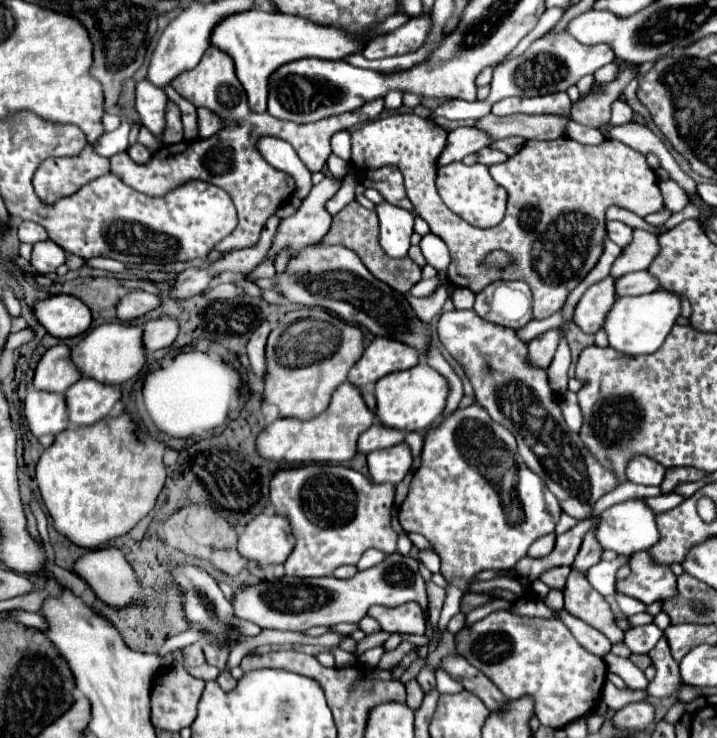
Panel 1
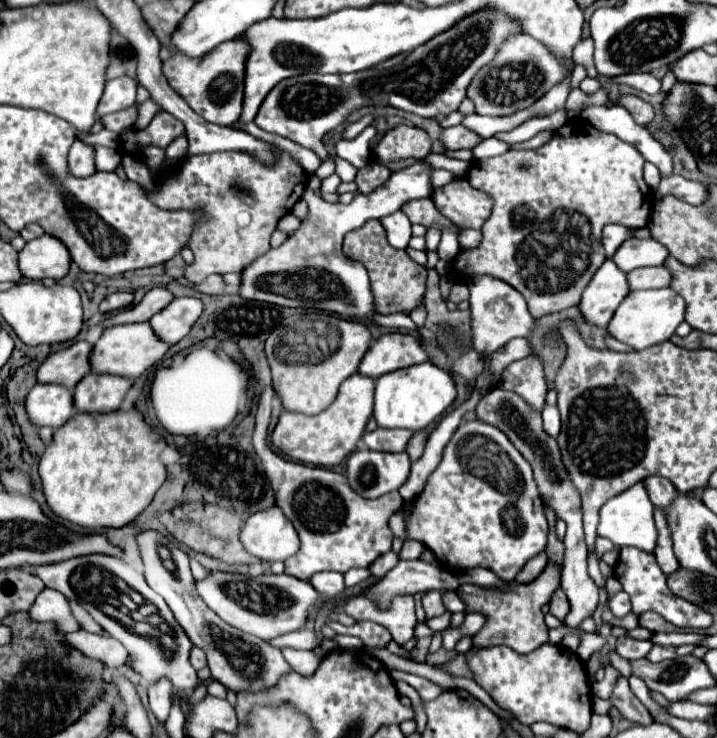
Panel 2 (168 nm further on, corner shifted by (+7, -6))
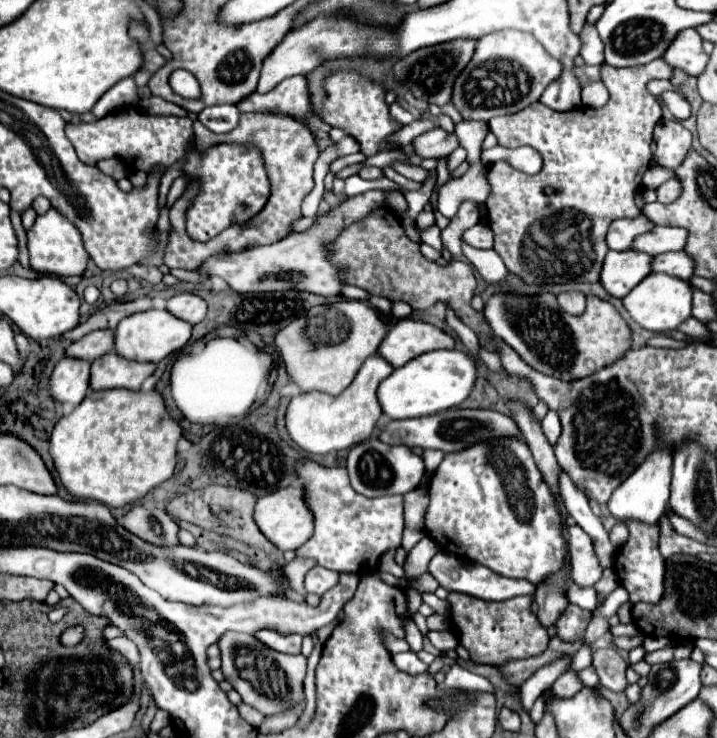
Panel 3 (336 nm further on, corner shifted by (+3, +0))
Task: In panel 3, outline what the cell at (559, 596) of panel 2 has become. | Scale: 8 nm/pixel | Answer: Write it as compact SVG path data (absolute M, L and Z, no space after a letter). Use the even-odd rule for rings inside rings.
M569 604L567 610L561 614L561 618L557 620L557 636L567 642L573 642L579 638L583 640L583 632L589 622L591 622L591 614L587 610L581 610L579 606Z

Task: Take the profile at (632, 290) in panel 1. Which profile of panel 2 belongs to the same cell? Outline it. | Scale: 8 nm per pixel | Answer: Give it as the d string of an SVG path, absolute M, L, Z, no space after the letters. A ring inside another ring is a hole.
M643 266L635 268L627 274L631 290L645 290L645 288L665 288L671 284L671 270L667 266Z

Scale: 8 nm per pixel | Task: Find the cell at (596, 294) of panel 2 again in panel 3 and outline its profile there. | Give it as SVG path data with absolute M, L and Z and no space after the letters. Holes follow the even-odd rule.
M609 250L603 262L599 282L611 296L625 298L651 272L649 264L651 264L649 254L635 250L623 250L623 252Z

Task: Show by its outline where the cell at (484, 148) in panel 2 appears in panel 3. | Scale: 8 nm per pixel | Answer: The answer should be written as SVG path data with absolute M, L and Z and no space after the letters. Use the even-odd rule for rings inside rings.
M462 147L457 148L448 156L447 167L450 174L466 160L466 156L467 152Z

